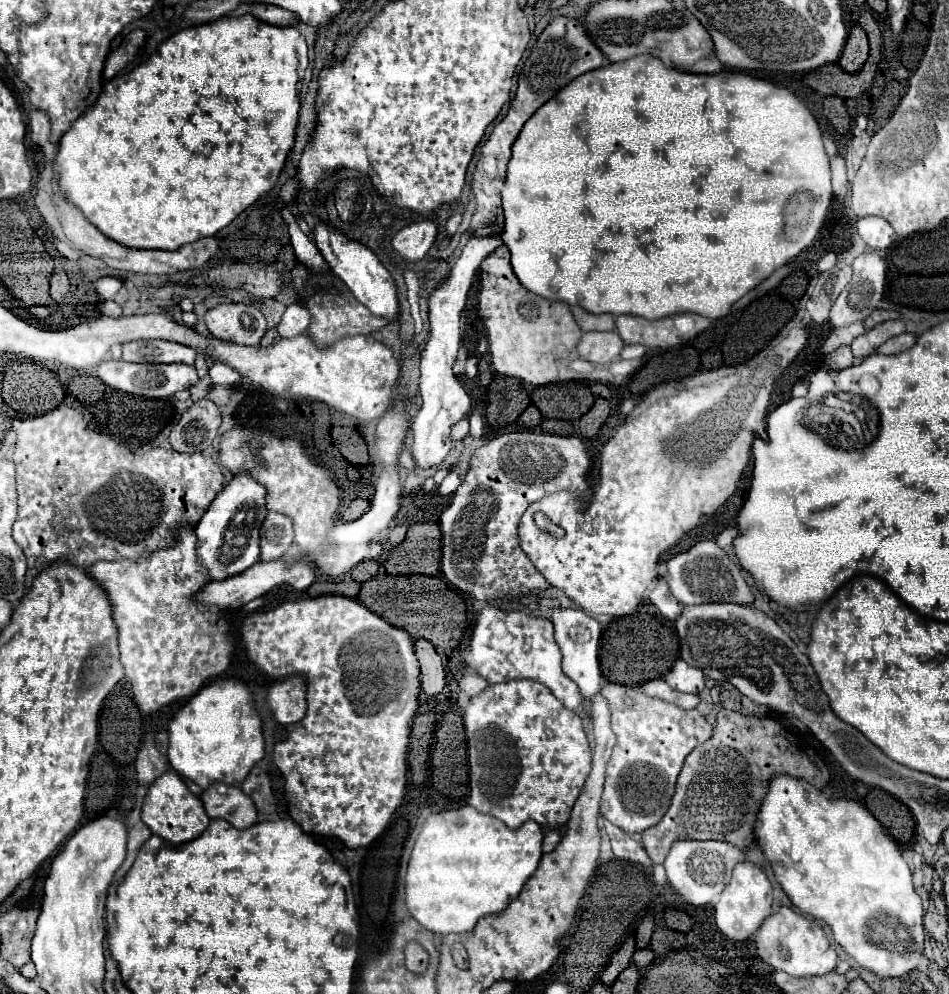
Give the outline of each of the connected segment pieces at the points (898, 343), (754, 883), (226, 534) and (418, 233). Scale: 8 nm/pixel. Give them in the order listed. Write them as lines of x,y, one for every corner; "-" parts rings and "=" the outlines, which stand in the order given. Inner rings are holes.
906,332
906,334
900,334
900,336
890,338
886,344
882,344
882,346
878,348
878,352
880,352
880,354
900,354
900,352
912,348
914,344
916,344
916,336
=
740,862
734,868
732,880
726,886
726,890
720,896
720,902
716,904
716,926
718,930
734,942
742,942
748,940
758,926
762,926
762,922
772,914
772,886
770,880
766,878
766,874
750,864
750,862
=
246,468
238,470
234,478
216,494
206,514
196,526
198,534
198,562
208,570
212,580
226,580
244,572
260,558
260,526
268,514
266,488
250,478
=
420,220
406,228
402,228
394,240
392,248
406,260
420,260
426,256
430,246
436,242
438,222
436,220

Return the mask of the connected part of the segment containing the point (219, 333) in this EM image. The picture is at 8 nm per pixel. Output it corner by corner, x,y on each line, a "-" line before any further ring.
220,304
208,310
204,320
216,338
242,346
258,346
266,332
266,318
248,304

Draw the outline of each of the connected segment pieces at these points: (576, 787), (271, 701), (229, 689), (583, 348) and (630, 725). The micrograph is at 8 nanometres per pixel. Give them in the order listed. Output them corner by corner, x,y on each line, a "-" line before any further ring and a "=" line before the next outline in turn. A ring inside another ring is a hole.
508,680
504,684
492,684
482,694
470,698
470,704
464,710
464,730
472,780
468,796
470,806
502,820
508,828
518,828
526,820
534,820
544,828
564,826
568,822
592,762
590,746
576,712
564,708
540,682
=
302,676
276,680
270,686
268,696
266,696
266,702
274,714
274,720
278,724
300,722
306,712
304,694
306,694
306,682
=
238,678
218,679
192,696
168,724
168,760
174,770
200,788
212,782
240,784
250,768
264,758
262,718
246,682
=
584,332
576,346
576,354
582,360
604,366
618,358
622,348
624,342
616,332
=
620,684
604,686
602,696
608,700
608,706
612,712
610,722
612,722
614,734
616,734
616,746
614,746
612,758
608,762
600,810
612,824
622,828
624,832
640,834
646,828
650,828
662,820
662,816
668,810
670,800
674,796
674,784
676,784
676,778
682,770
684,758
696,746
704,744
712,736
714,726
698,710
682,710
672,702
666,702
660,698
650,698
634,688
624,688

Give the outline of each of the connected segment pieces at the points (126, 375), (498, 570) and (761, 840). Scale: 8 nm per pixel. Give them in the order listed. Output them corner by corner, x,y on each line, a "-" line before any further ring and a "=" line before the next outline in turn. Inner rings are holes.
124,360
104,362
104,364
100,364
100,368
94,374
100,380
104,380
104,384
108,384
116,390
136,394
136,396
146,396
146,398
168,398
180,390
190,389
190,386
194,386
200,380
196,374
196,368
188,366
188,364
130,363
124,362
=
531,430
503,432
490,442
486,442
482,448
478,448
472,456
472,464
464,482
456,490
450,506
440,516
440,528
442,528
440,568
444,572
444,578
458,590
470,594
476,600
486,600
486,602
506,596
520,598
520,596
528,596
530,592
550,588
546,578
542,578
542,574
536,570
530,558
520,550
518,524
522,514
532,502
556,490
572,492
578,500
586,502
590,496
586,478
590,464
590,458
582,442
574,436
554,436
554,434
535,433
=
780,774
770,780
768,794
758,808
754,838
792,904
802,914
824,920
832,928
834,940
860,966
882,978
900,978
918,966
924,950
924,912
912,886
910,868
897,843
864,805
846,798
826,798
806,780

